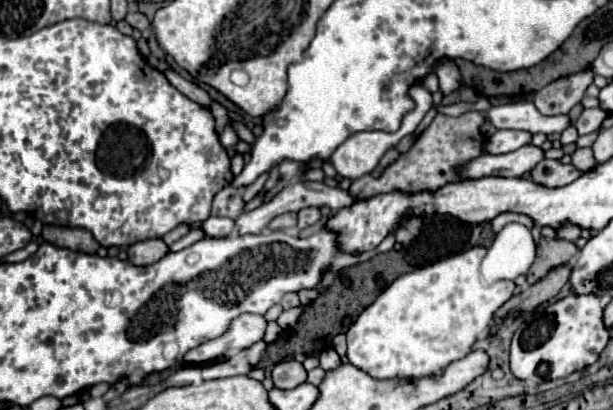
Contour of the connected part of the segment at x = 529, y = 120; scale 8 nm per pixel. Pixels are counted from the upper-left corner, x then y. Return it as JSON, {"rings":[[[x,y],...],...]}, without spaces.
{"rings":[[[517,101],[509,105],[497,105],[491,107],[487,113],[487,119],[497,129],[525,129],[529,133],[561,133],[571,125],[569,115],[561,117],[545,117],[537,111],[537,107],[531,101]]]}

